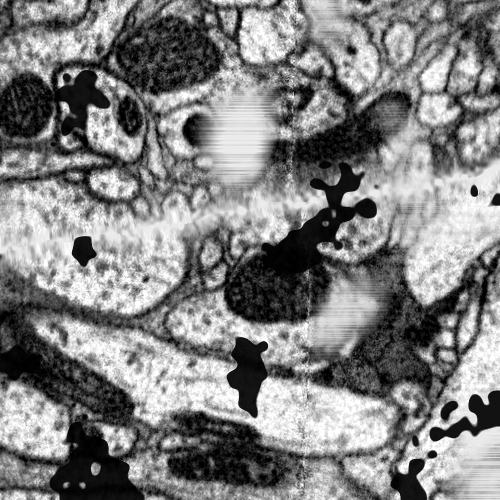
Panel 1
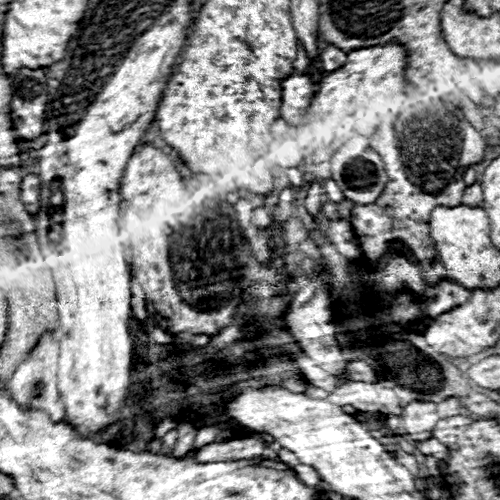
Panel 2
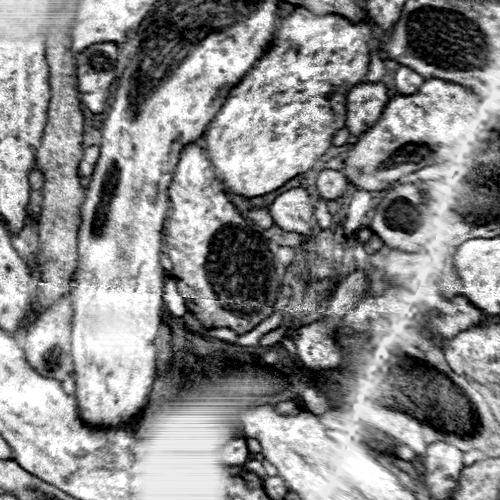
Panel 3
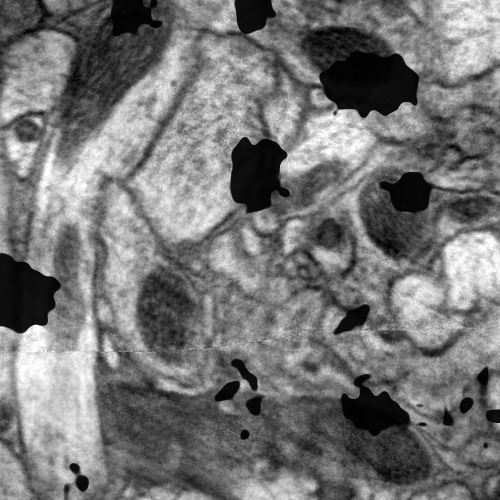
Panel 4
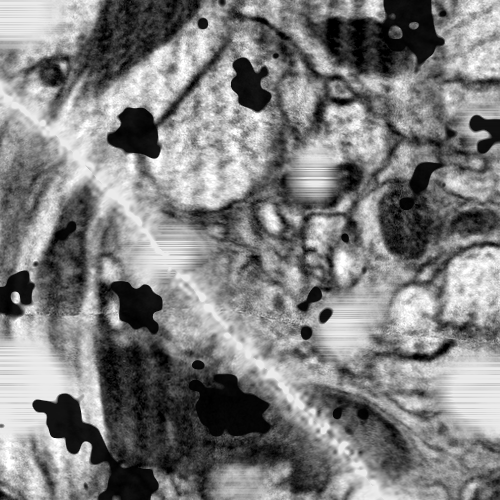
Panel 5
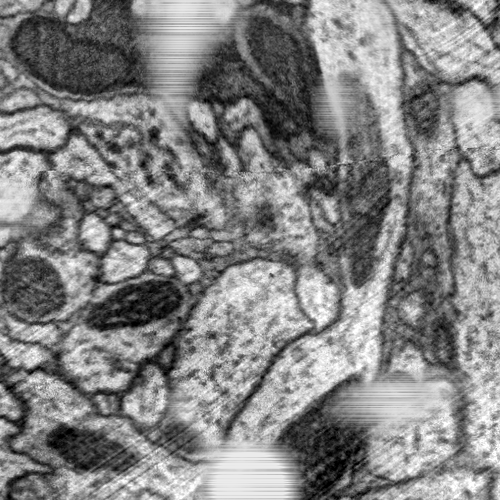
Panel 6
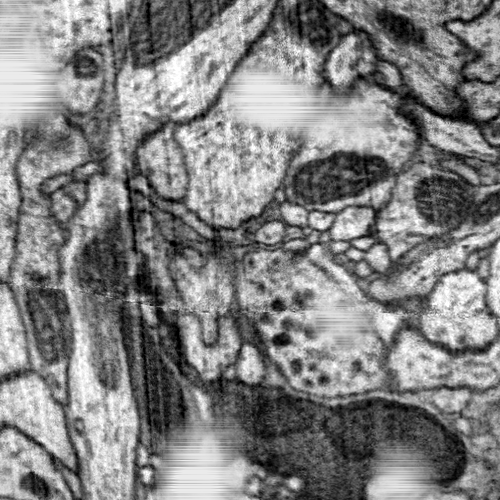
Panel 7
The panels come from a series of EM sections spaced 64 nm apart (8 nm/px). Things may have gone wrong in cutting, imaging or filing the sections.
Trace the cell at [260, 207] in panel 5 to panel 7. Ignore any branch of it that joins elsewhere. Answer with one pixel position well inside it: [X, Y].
[293, 217]

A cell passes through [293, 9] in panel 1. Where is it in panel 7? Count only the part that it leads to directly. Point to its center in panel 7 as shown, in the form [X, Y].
[457, 316]

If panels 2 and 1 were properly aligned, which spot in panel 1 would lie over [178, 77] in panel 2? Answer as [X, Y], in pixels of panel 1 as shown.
[95, 305]

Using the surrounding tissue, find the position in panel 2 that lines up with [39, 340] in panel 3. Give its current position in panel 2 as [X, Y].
[26, 367]

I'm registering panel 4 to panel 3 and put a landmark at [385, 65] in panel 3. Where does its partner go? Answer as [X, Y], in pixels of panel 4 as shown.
[296, 86]

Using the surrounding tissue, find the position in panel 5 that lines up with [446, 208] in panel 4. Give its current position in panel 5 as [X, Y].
[464, 218]

